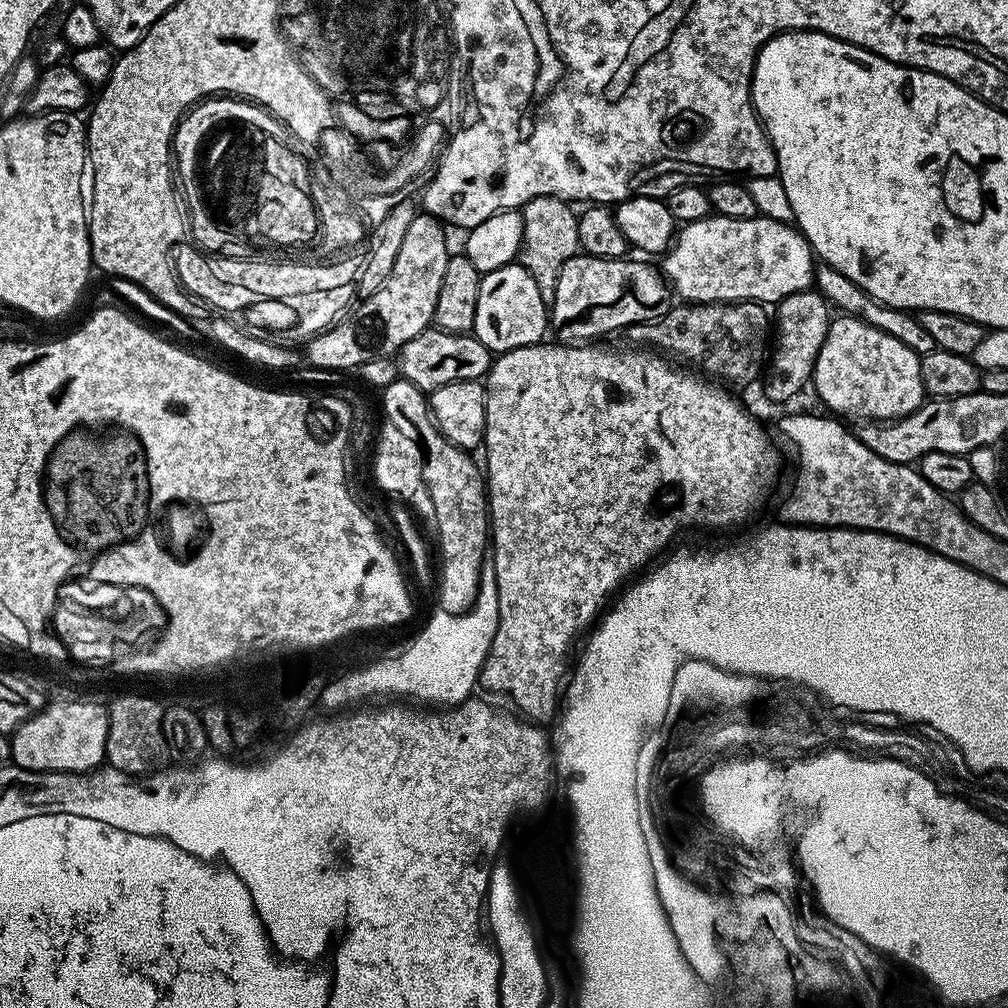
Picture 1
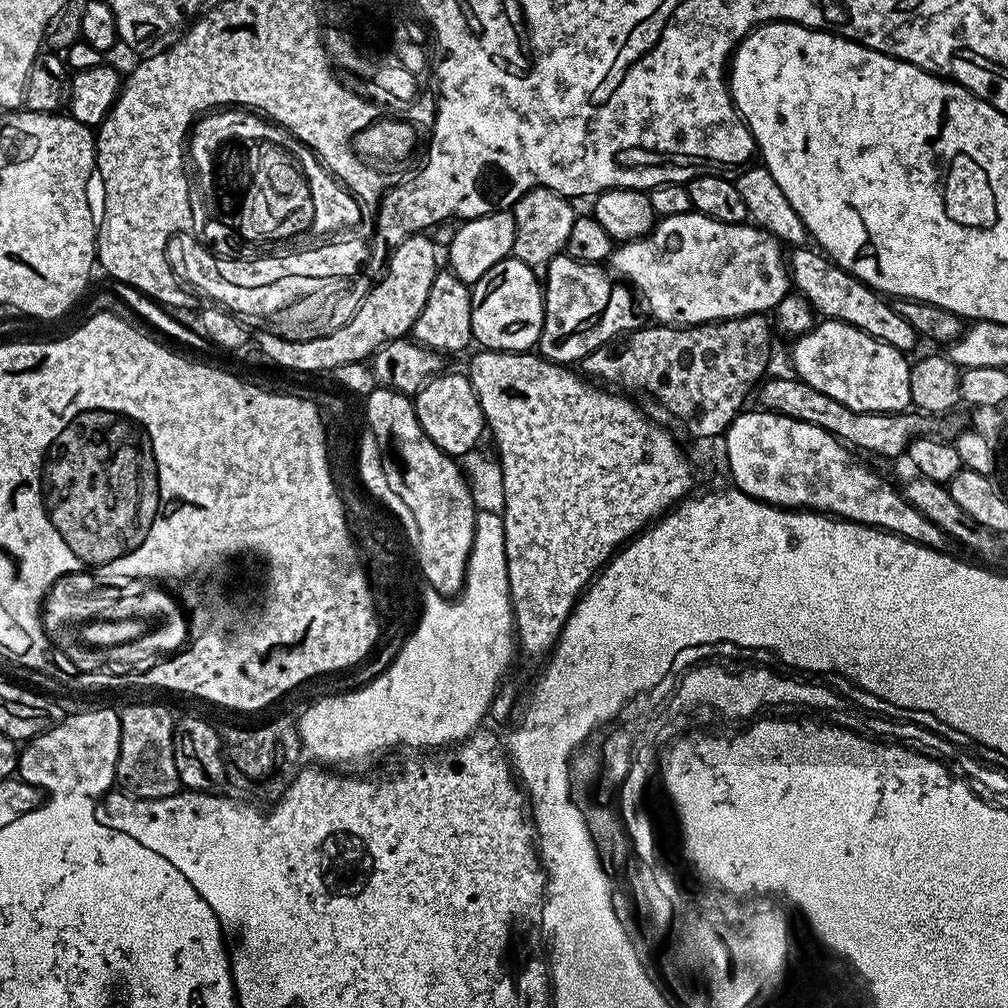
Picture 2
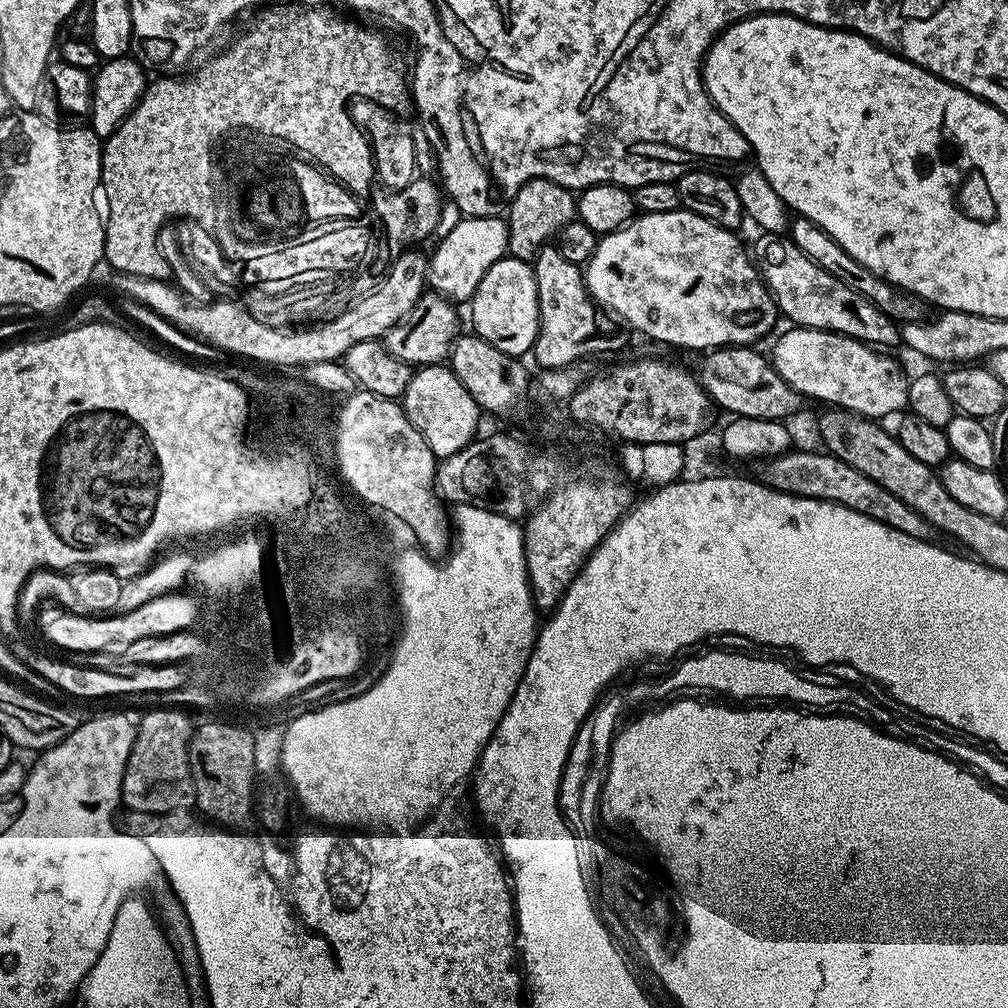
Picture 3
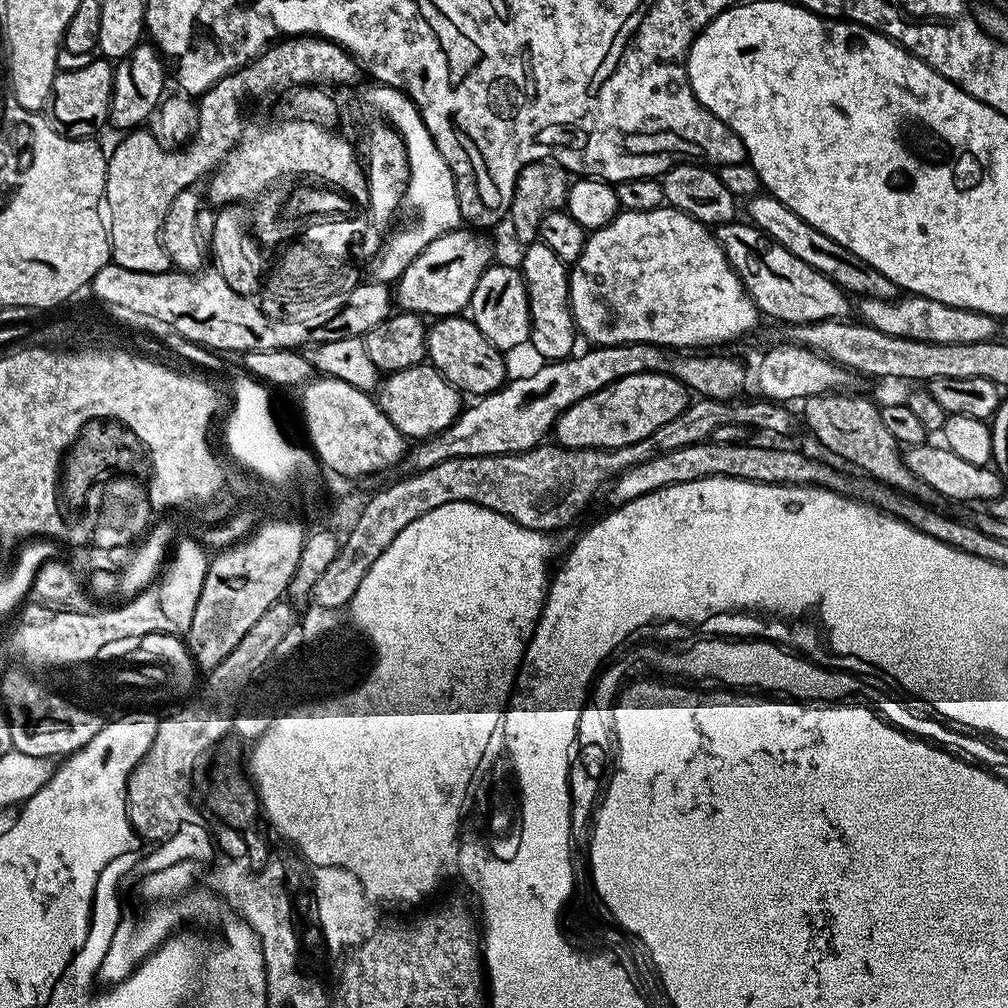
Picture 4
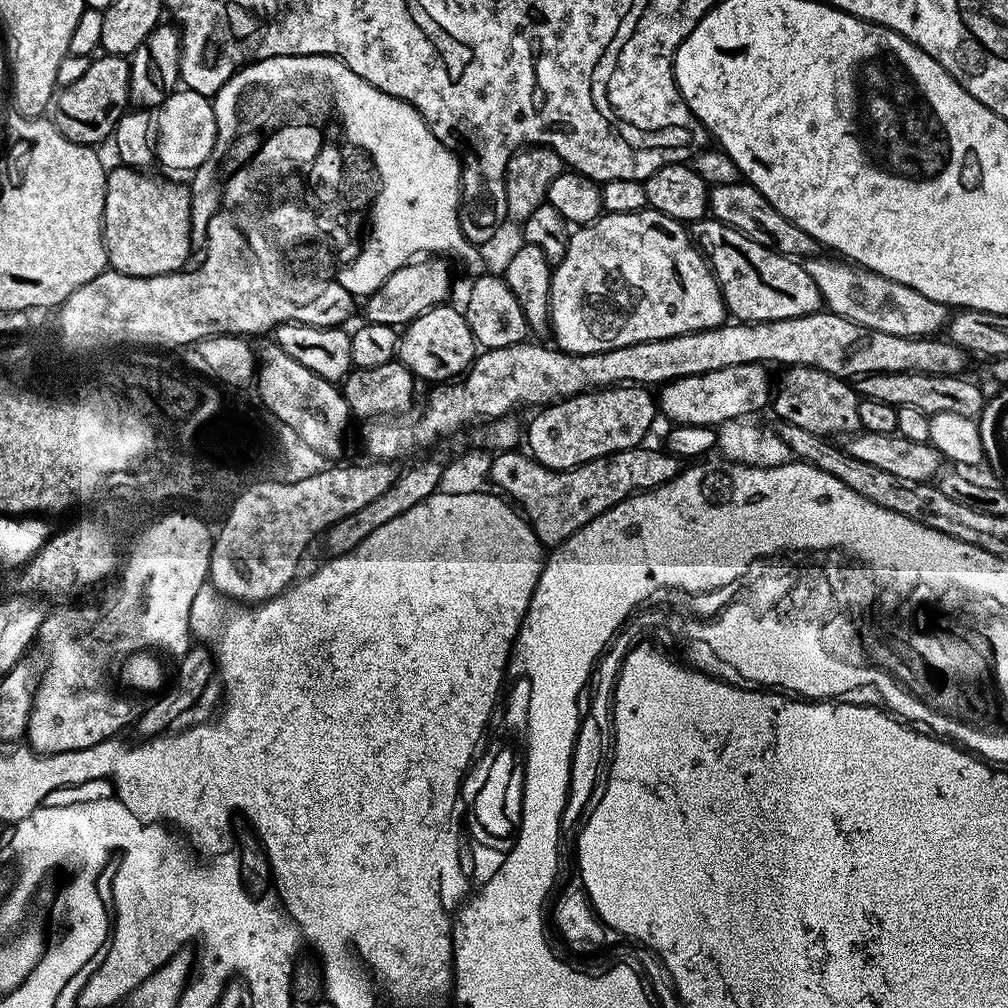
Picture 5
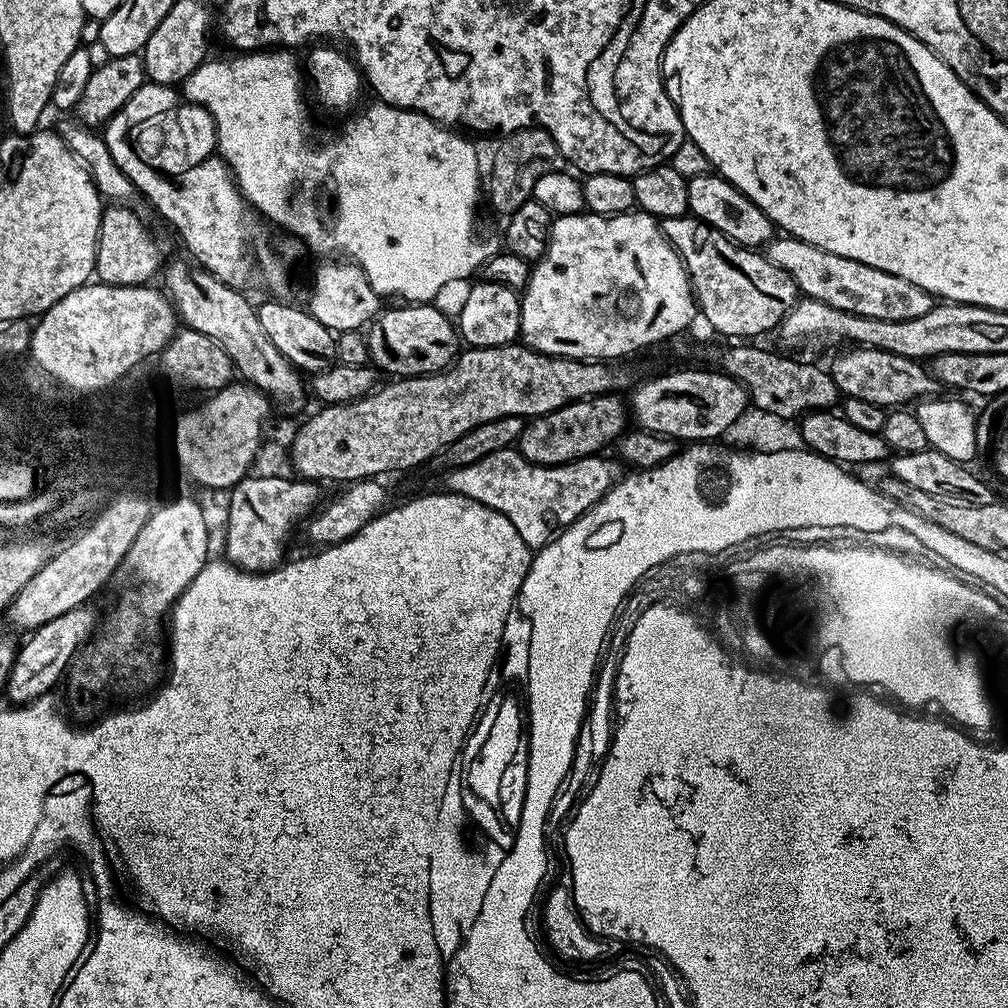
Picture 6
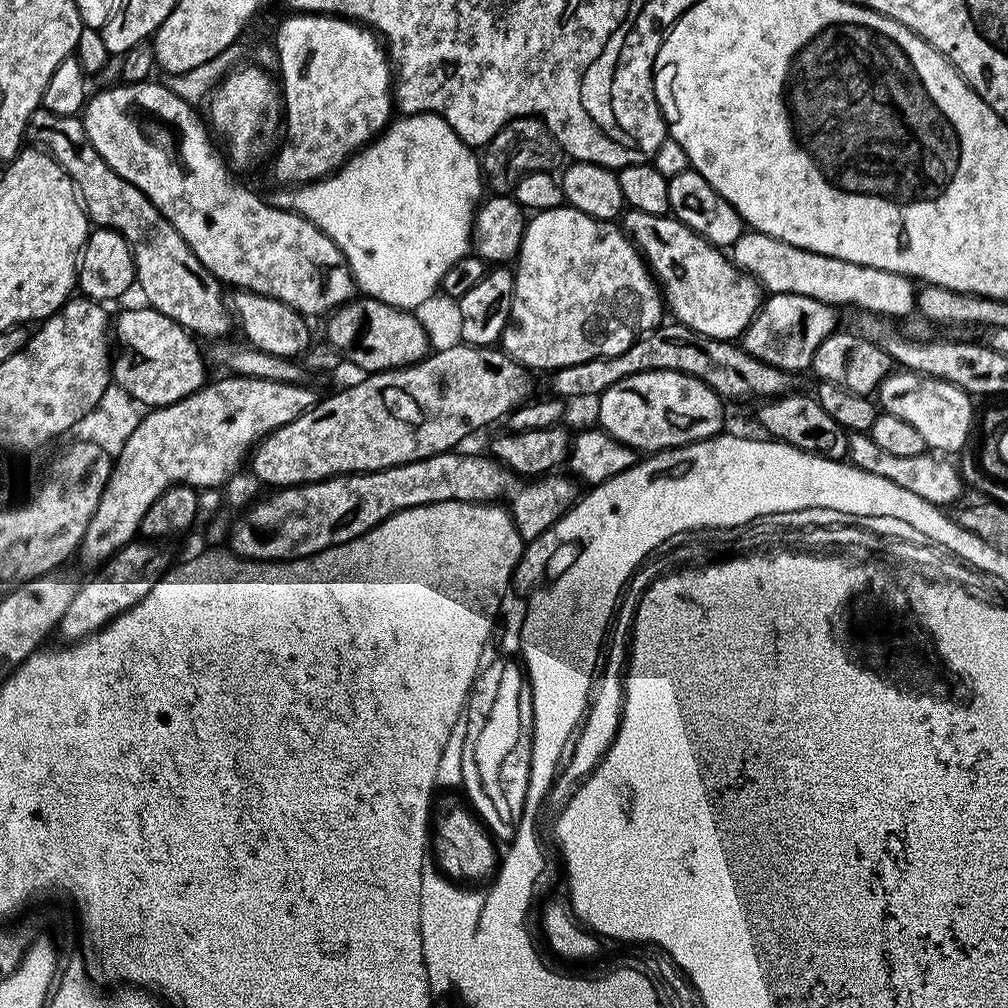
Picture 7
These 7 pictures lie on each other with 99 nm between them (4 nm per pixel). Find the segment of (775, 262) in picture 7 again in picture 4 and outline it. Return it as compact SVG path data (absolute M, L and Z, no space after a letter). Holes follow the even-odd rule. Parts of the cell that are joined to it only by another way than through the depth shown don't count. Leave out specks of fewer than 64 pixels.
M904 294L894 300L863 298L859 301L858 312L859 308L859 319L874 330L882 330L882 334L894 334L898 338L914 338L918 342L982 342L997 335L997 317L978 310L950 306L925 296Z

